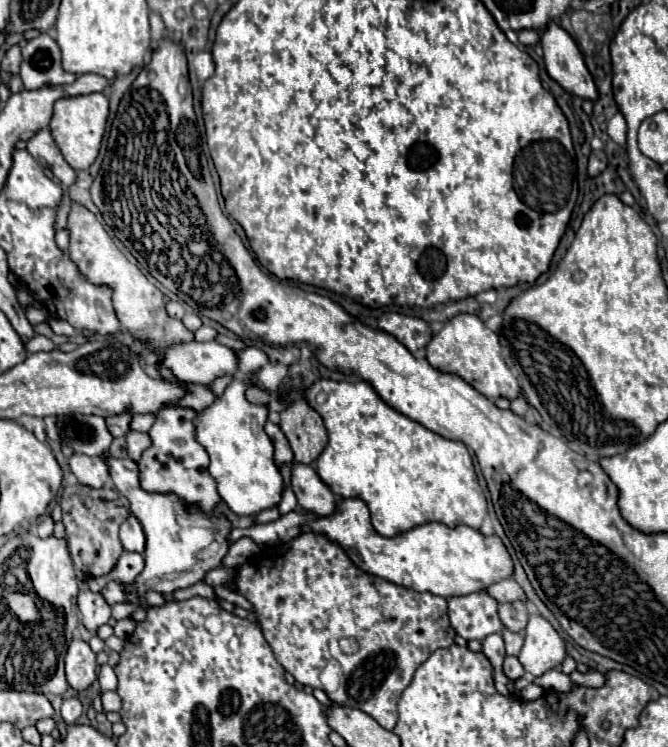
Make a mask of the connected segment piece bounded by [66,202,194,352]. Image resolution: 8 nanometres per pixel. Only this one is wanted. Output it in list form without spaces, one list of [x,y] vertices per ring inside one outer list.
[[[72,202],[66,230],[70,238],[70,246],[68,246],[70,260],[76,264],[80,276],[84,276],[90,284],[108,286],[114,292],[112,304],[124,328],[128,328],[138,340],[146,342],[148,346],[160,352],[178,342],[194,340],[194,334],[180,320],[174,320],[166,314],[162,292],[154,284],[150,284],[148,278],[132,262],[126,260],[126,256],[116,248],[116,244],[104,230],[104,226],[86,206]]]

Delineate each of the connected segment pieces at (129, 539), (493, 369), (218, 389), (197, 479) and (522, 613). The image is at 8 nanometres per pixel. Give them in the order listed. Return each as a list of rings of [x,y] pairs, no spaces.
[[[130,514],[128,520],[120,526],[120,540],[122,540],[124,550],[138,552],[138,554],[144,552],[144,548],[146,548],[146,534],[144,534],[144,528],[138,522],[136,516]]]
[[[456,314],[454,318],[450,318],[444,324],[444,328],[428,342],[426,360],[432,368],[440,372],[460,376],[490,400],[498,396],[504,396],[508,400],[522,396],[516,376],[510,372],[502,358],[498,336],[492,330],[488,330],[484,322],[474,314]]]
[[[224,374],[224,376],[218,376],[216,380],[212,380],[212,382],[208,384],[208,388],[210,388],[210,392],[214,394],[214,398],[220,398],[220,396],[224,394],[224,390],[230,386],[232,380],[234,380],[234,374]]]
[[[176,406],[162,408],[156,414],[156,422],[148,432],[152,444],[144,450],[138,462],[140,486],[146,492],[178,496],[178,500],[186,506],[188,512],[210,514],[220,504],[220,496],[216,490],[216,480],[208,472],[210,458],[204,446],[196,442],[194,420],[196,420],[196,412],[190,408],[176,408]]]
[[[516,600],[516,602],[506,602],[506,604],[500,604],[498,606],[498,616],[500,616],[500,622],[506,630],[510,632],[520,632],[526,628],[526,622],[528,622],[528,608],[526,608],[526,602],[522,600]]]

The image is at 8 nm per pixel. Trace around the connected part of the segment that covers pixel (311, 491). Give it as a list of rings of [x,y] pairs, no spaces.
[[[294,464],[290,480],[292,480],[292,490],[298,498],[298,506],[302,510],[310,510],[310,512],[322,514],[322,516],[328,516],[334,512],[338,498],[322,482],[322,478],[316,474],[316,470],[312,466]]]

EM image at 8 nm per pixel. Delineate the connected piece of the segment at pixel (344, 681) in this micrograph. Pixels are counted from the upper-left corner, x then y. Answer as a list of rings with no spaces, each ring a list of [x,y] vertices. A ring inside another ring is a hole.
[[[300,534],[280,548],[268,552],[276,554],[260,554],[266,558],[236,566],[232,584],[252,604],[252,616],[256,618],[276,660],[296,678],[296,682],[320,690],[320,674],[324,666],[330,660],[336,660],[340,664],[340,686],[332,700],[348,708],[364,710],[382,728],[394,730],[398,720],[398,698],[412,682],[416,668],[426,662],[434,650],[454,644],[456,632],[448,620],[446,598],[430,592],[406,590],[362,570],[356,572],[356,566],[342,546],[326,540],[320,534]],[[344,642],[352,644],[352,654],[344,652]]]

